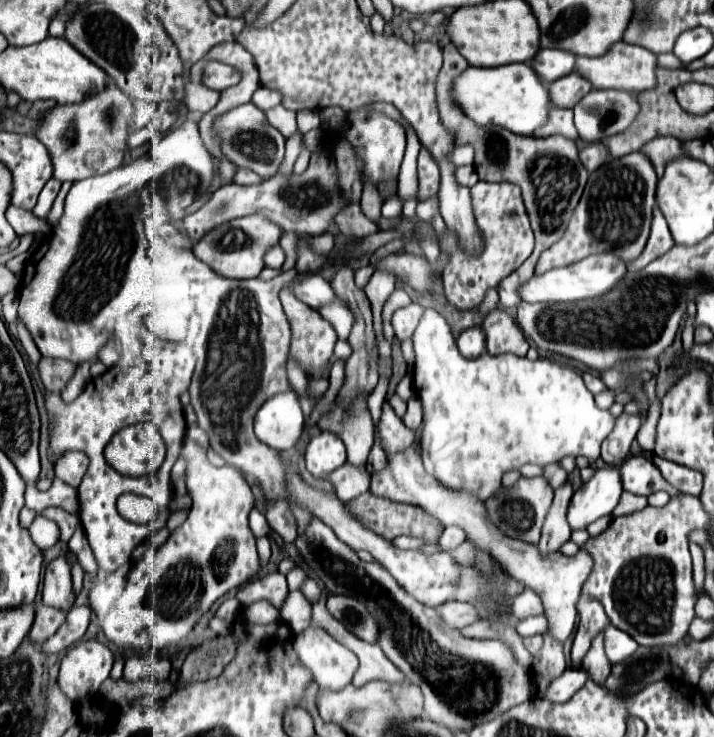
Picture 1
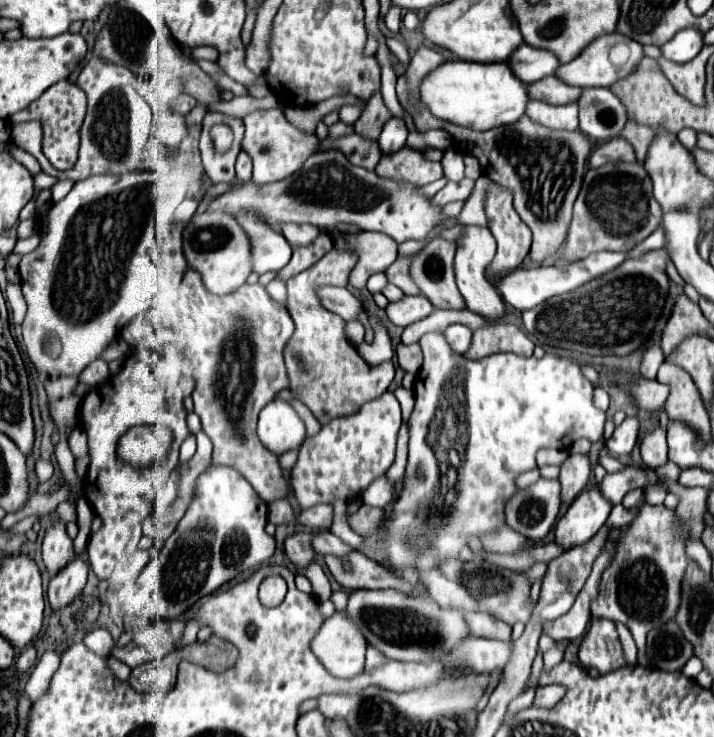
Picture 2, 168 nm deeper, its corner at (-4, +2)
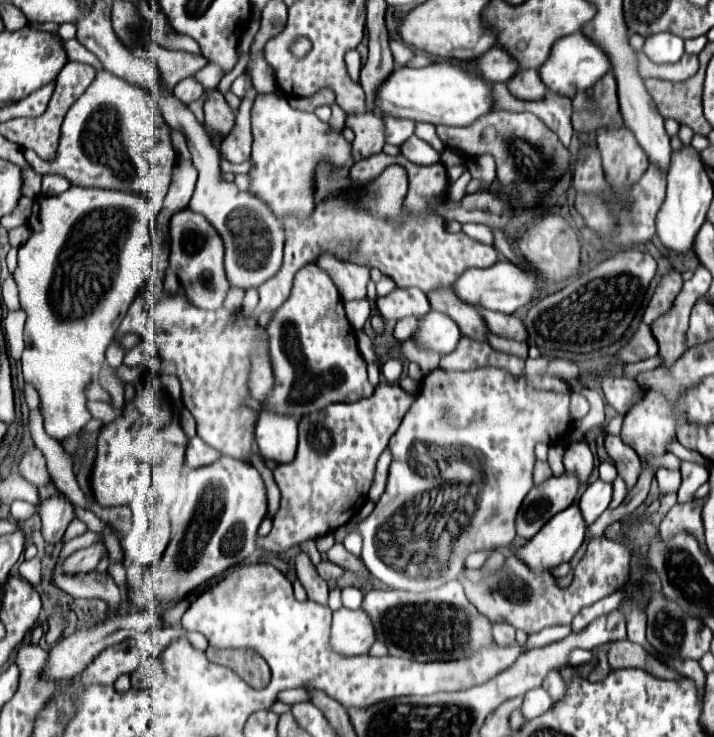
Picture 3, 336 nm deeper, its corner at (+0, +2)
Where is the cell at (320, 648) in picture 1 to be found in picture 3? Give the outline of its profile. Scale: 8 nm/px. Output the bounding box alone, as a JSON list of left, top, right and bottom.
[330,609,374,657]

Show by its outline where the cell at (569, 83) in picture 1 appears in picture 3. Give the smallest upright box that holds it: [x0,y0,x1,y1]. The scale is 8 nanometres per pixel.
[508,69,548,101]

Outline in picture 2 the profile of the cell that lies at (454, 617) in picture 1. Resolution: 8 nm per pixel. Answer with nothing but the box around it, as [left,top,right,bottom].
[466,613,512,641]

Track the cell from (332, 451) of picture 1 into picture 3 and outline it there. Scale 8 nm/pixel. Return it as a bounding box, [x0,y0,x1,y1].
[258,383,414,553]

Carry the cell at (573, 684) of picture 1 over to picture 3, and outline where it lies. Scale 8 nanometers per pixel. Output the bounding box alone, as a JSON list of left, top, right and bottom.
[522,687,552,719]

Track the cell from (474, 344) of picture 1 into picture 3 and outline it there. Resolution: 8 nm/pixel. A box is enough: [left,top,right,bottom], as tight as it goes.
[414,311,462,355]

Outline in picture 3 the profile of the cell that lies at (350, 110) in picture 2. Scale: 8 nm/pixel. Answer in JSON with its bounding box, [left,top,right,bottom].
[346,49,360,81]

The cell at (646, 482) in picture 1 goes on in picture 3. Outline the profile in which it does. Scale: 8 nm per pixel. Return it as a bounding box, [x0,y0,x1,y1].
[578,479,612,525]

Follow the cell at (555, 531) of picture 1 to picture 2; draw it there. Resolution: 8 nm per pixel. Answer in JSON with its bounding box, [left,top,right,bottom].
[560,455,592,505]

